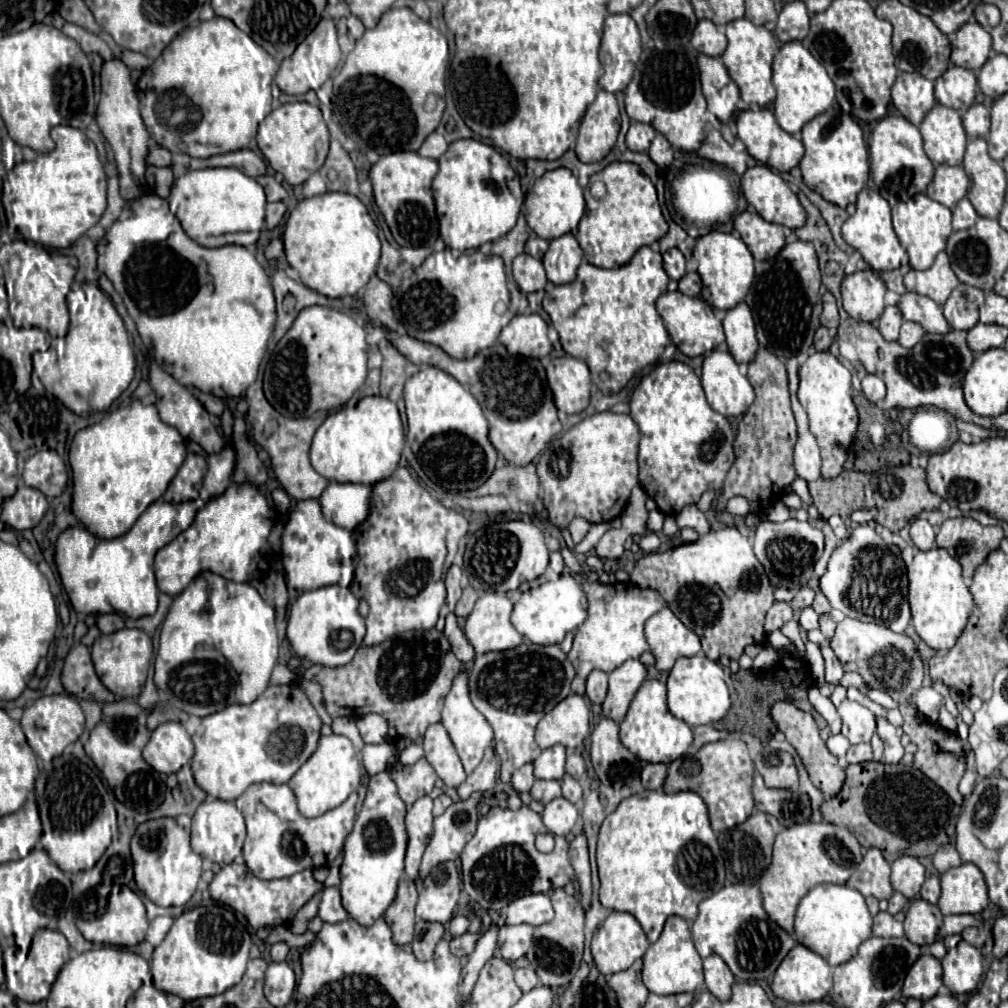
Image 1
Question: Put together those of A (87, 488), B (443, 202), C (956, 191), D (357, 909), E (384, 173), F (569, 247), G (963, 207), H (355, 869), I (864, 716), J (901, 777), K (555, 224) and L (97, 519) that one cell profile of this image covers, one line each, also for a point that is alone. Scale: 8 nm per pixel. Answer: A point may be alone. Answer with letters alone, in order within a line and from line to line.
A L
B
C
D H
E
F
G
I
J
K

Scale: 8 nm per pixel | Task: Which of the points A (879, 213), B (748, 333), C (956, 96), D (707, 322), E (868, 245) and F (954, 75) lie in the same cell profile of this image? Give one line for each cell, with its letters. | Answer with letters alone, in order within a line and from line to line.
A E
B
C F
D

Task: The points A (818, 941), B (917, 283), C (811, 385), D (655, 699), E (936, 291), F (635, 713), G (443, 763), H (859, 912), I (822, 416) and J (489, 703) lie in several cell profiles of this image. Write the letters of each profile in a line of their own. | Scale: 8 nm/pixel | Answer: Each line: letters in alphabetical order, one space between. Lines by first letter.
A H
B E
C I
D F
G
J

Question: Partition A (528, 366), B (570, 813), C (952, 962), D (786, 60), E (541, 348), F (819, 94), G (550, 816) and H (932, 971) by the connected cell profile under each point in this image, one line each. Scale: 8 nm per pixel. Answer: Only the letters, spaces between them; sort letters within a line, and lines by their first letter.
A
B G
C
D F
E
H

